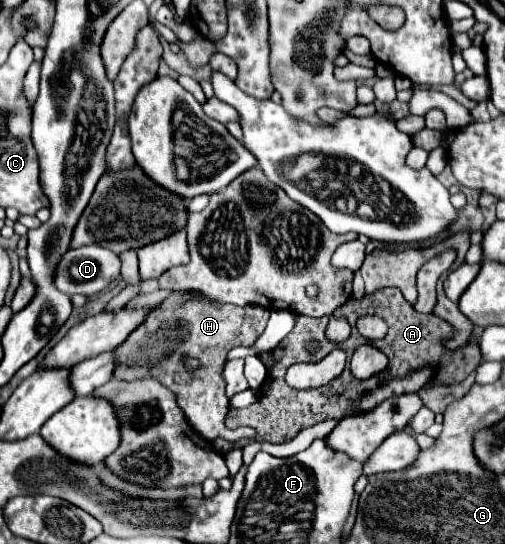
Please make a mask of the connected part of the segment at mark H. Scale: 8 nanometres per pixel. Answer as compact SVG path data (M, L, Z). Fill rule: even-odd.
M173 291L159 307L155 307L145 323L137 327L123 345L115 349L117 353L117 369L115 377L119 379L143 379L157 377L163 385L167 385L175 397L179 407L183 409L187 421L195 427L199 435L207 441L221 437L231 443L240 439L252 438L256 431L250 427L240 427L232 431L225 427L223 419L227 415L227 397L225 397L225 379L223 367L227 361L227 353L233 347L253 347L259 335L263 333L269 319L269 311L261 307L231 307L231 305L215 305L205 295L187 295L181 291ZM183 357L197 357L201 367L189 371L183 363Z

